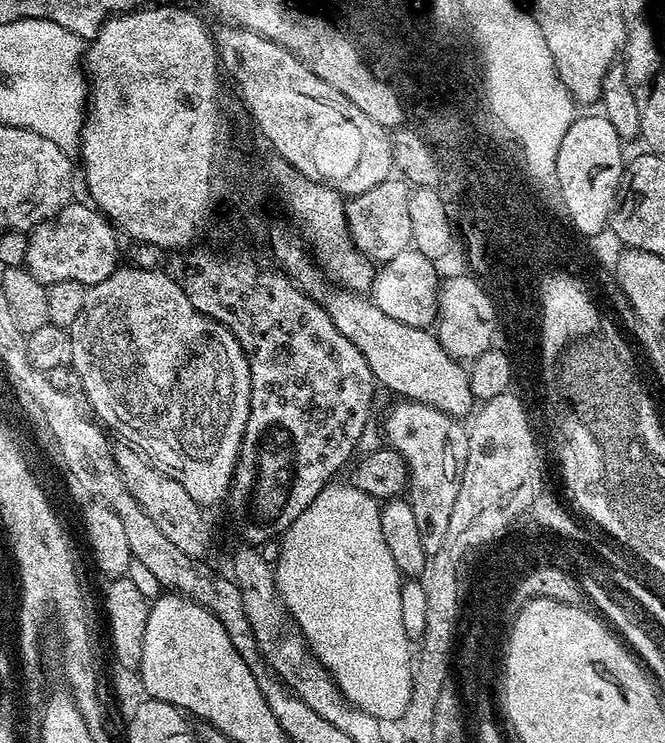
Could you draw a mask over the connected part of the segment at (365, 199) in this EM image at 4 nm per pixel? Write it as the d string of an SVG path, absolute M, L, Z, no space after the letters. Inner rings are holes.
M394 176L382 182L382 184L374 186L368 192L351 197L345 203L345 212L347 214L348 232L352 236L353 247L367 256L368 259L380 264L390 261L395 255L402 254L403 250L411 247L413 238L409 204L411 193L411 184L400 176Z

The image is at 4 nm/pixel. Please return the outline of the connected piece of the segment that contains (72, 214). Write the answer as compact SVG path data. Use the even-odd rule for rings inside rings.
M69 202L56 216L27 233L24 267L42 285L77 280L89 286L108 278L118 266L120 244L116 241L118 232L112 221L91 203L76 203Z

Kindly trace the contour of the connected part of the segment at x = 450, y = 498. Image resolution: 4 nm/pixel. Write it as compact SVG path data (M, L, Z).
M401 399L400 404L396 404L388 412L388 417L384 420L384 436L387 447L394 449L398 454L402 454L402 458L408 463L408 486L406 489L406 499L408 504L414 510L414 519L418 522L418 534L422 537L422 550L426 550L429 557L438 554L439 548L442 546L442 541L446 538L446 529L450 523L450 514L454 511L454 502L458 499L458 488L462 482L462 474L466 470L466 450L468 449L468 429L457 417L447 416L442 410L438 410L434 406L426 406L417 400Z

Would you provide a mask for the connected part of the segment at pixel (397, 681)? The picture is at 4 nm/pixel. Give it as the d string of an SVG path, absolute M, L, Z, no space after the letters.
M333 482L327 484L320 491L318 498L306 506L298 518L283 532L280 544L280 557L274 560L274 571L276 574L276 587L280 589L280 597L289 614L296 620L296 625L302 630L302 634L308 640L308 647L312 653L322 662L322 666L332 675L332 681L342 690L342 694L348 699L349 704L358 712L370 714L375 720L380 721L385 714L392 714L400 708L401 703L408 704L408 669L411 664L404 654L410 645L406 630L402 626L402 594L400 586L402 573L398 566L394 566L394 557L390 554L390 546L386 546L386 538L382 535L382 518L380 517L381 505L370 494L358 490L350 482Z

